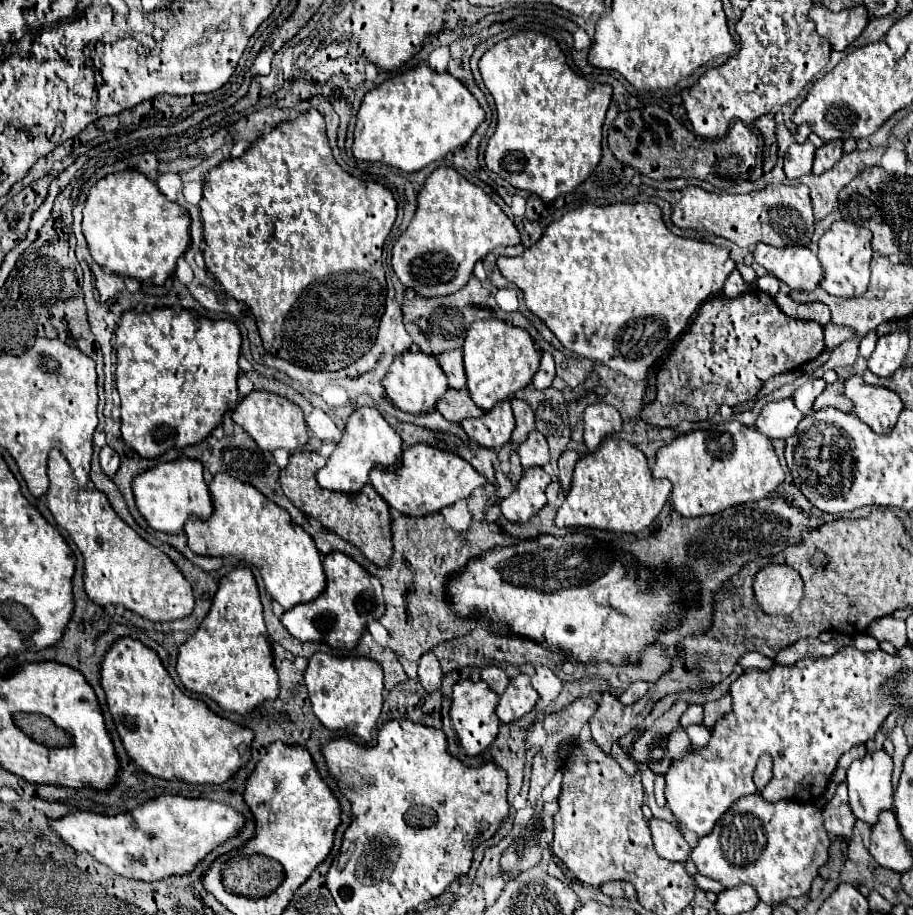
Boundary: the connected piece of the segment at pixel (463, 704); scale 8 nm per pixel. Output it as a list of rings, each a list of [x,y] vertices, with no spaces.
[[[459,681],[453,685],[453,695],[451,695],[451,721],[455,727],[455,733],[459,737],[459,743],[465,751],[465,755],[475,757],[483,753],[491,741],[497,737],[499,731],[499,717],[495,715],[495,707],[499,703],[499,695],[489,689],[485,681]]]

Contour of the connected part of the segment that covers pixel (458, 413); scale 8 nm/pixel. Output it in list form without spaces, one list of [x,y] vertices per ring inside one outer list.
[[[447,389],[447,393],[443,397],[439,397],[439,401],[435,403],[435,409],[453,423],[461,423],[463,419],[469,417],[481,417],[483,409],[479,409],[473,399],[469,397],[467,389]]]

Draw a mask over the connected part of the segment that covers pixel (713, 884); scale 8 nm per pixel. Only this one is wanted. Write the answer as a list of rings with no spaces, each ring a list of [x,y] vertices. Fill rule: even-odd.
[[[698,872],[694,875],[694,879],[697,883],[697,886],[702,891],[712,891],[717,894],[725,890],[725,887],[723,887],[719,882],[708,877],[705,877],[704,875],[701,875]]]

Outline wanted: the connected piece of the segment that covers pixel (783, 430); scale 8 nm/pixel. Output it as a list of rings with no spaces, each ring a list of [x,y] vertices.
[[[783,399],[775,403],[767,403],[757,421],[755,429],[759,429],[769,439],[787,439],[795,433],[795,427],[803,419],[803,413],[793,405],[793,399]]]

